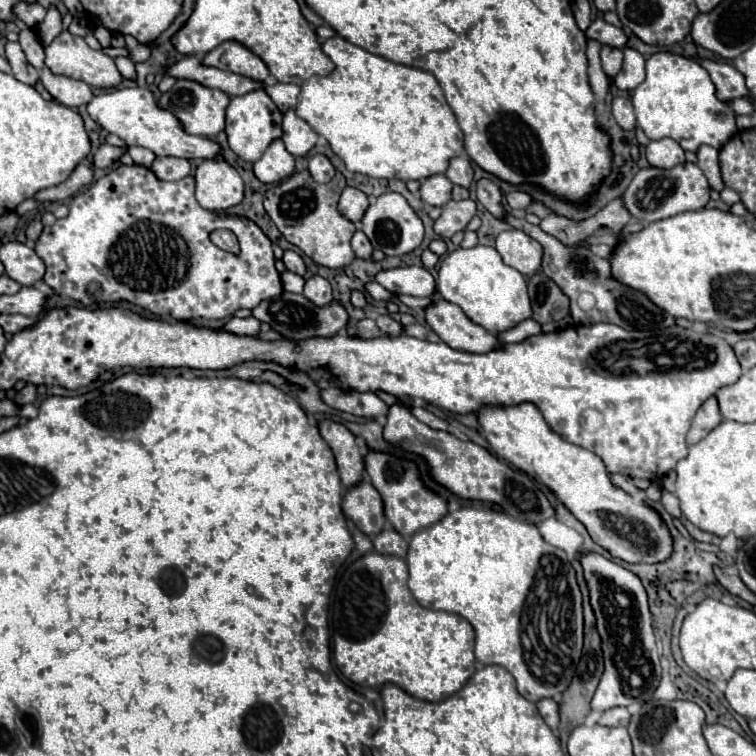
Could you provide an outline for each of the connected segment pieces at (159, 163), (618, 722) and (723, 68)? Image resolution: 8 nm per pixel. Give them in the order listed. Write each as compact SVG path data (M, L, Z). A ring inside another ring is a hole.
M157 156L151 170L161 180L181 180L181 178L189 176L191 166L189 166L189 160L185 160L185 158L173 158L173 156L159 158Z
M609 708L601 714L599 724L601 726L627 726L629 718L631 718L631 714L627 708Z
M699 60L699 64L709 72L717 88L717 98L721 102L731 102L735 98L749 96L749 90L745 86L745 76L735 66L713 60Z

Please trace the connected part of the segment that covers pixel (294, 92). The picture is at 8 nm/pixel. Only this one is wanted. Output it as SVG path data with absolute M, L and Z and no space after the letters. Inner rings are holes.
M277 82L273 86L265 86L265 92L271 96L271 100L277 104L277 108L285 114L285 110L295 108L297 96L299 96L299 86L297 84L283 84Z

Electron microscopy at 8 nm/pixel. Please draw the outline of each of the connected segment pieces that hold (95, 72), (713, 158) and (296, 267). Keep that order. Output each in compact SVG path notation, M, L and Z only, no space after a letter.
M70 13L64 16L63 32L45 48L45 66L53 74L63 74L63 76L69 76L69 78L75 78L75 80L83 80L83 82L87 82L93 88L111 88L111 86L117 86L121 82L121 74L119 74L113 58L109 58L101 50L89 48L81 36L69 34L68 27L73 18L74 16Z
M699 146L697 164L703 170L709 186L719 192L723 188L723 180L721 180L721 172L719 172L719 152L713 146Z
M285 250L285 254L283 254L283 264L285 264L285 268L287 270L291 270L291 272L295 272L295 274L305 274L305 264L303 264L303 260L301 260L301 256L297 254L297 252L293 252L293 250Z

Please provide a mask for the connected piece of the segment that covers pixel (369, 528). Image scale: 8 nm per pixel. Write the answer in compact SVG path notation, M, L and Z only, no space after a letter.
M361 482L345 494L343 514L367 536L377 536L385 526L381 494L369 482Z

